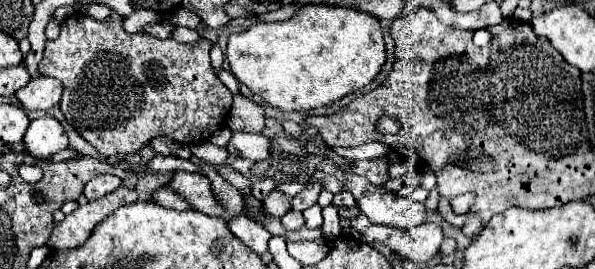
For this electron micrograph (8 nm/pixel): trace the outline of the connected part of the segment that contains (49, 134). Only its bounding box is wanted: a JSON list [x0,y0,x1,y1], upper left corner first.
[23,116,69,158]

